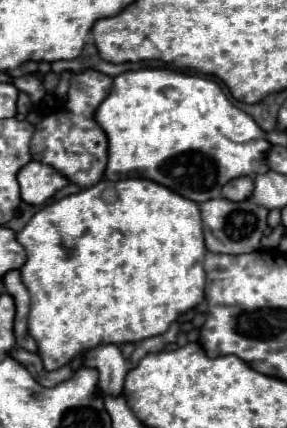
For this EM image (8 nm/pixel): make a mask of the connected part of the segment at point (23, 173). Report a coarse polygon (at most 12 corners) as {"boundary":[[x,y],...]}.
{"boundary":[[29,161],[17,173],[21,199],[43,205],[67,185],[57,169]]}

